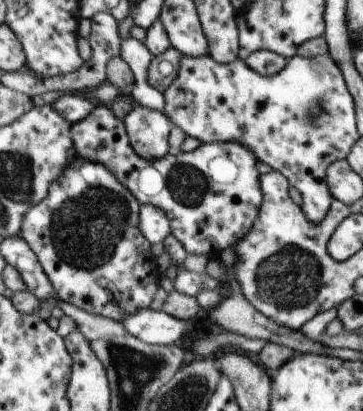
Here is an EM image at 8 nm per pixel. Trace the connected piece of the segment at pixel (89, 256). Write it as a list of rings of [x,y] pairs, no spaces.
[[[81,157],[67,165],[66,170],[50,187],[50,193],[36,203],[23,218],[19,237],[26,240],[38,256],[43,271],[55,285],[55,293],[62,302],[71,303],[83,311],[121,322],[135,311],[145,310],[157,293],[157,275],[149,275],[153,255],[151,243],[139,231],[141,204],[102,163],[93,163]]]

